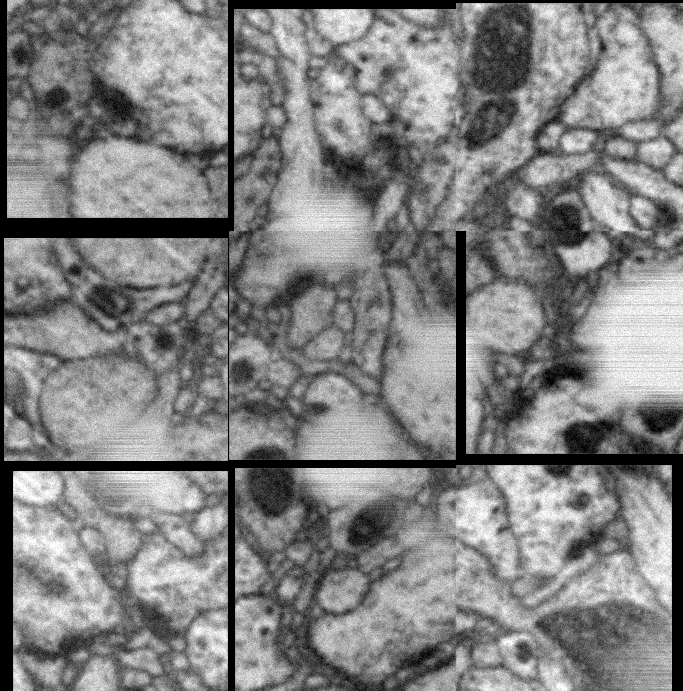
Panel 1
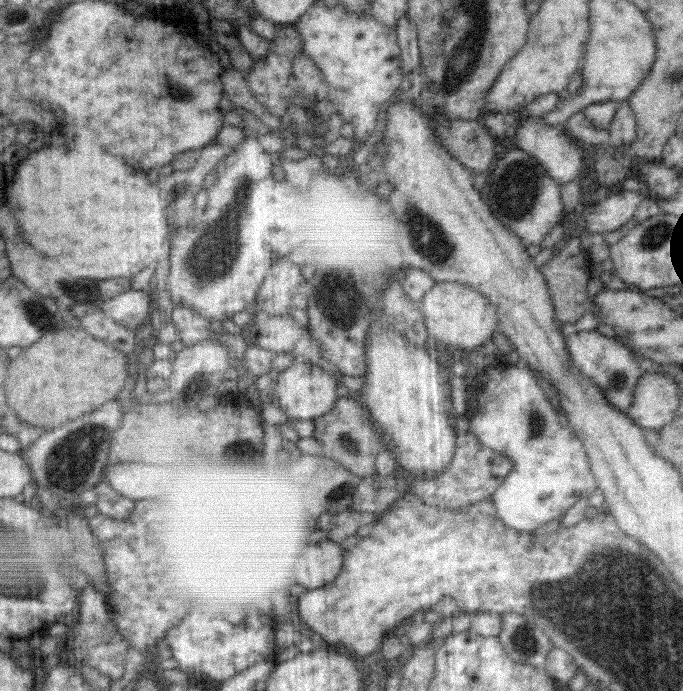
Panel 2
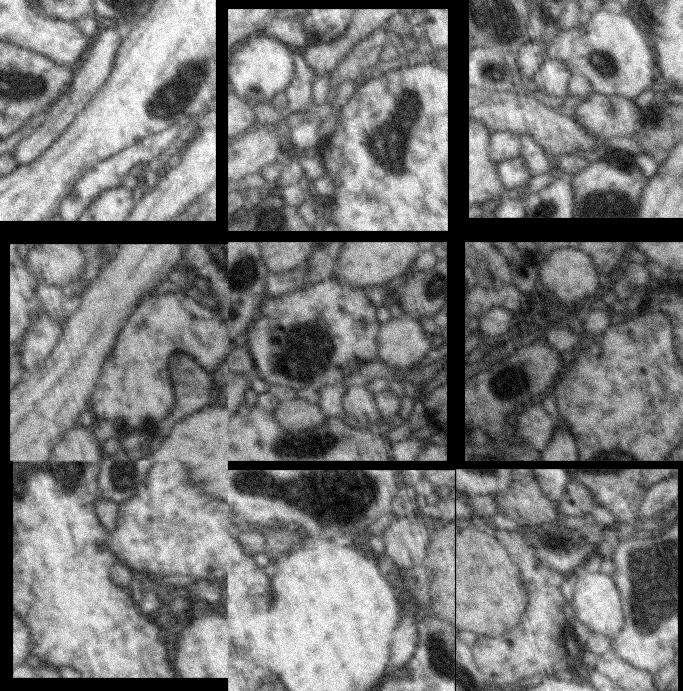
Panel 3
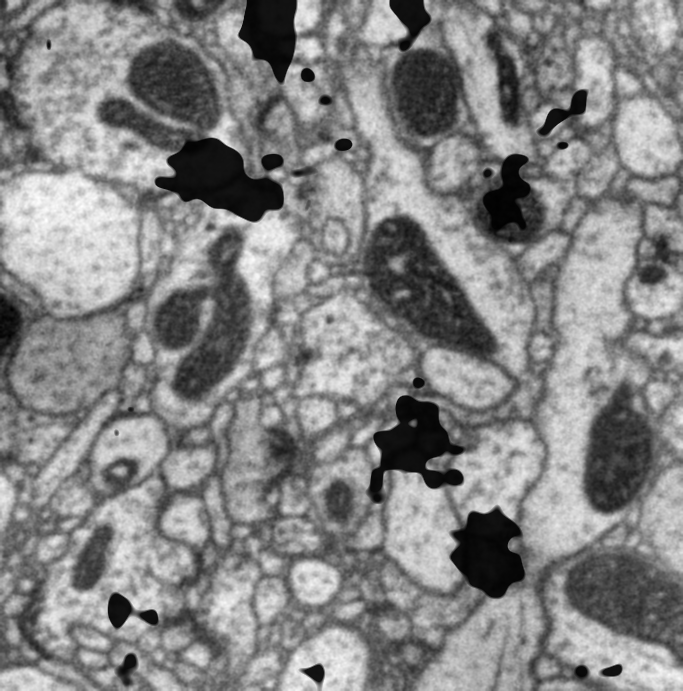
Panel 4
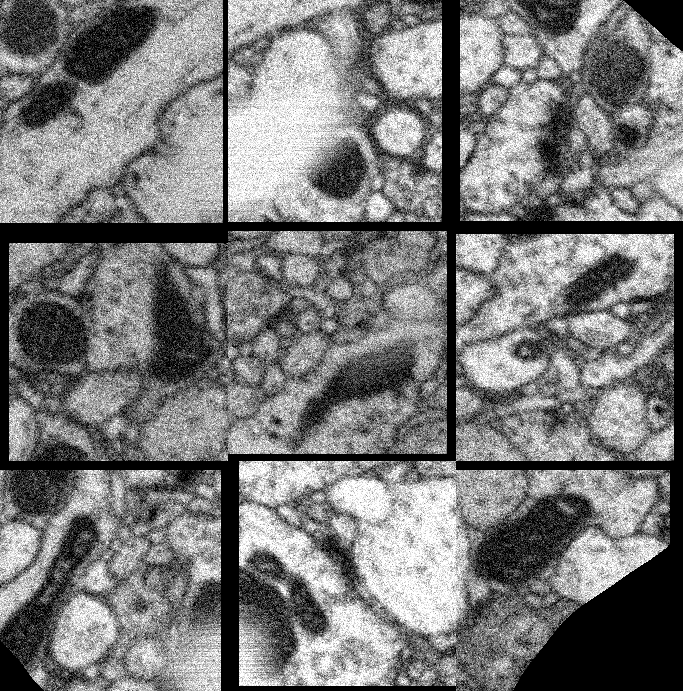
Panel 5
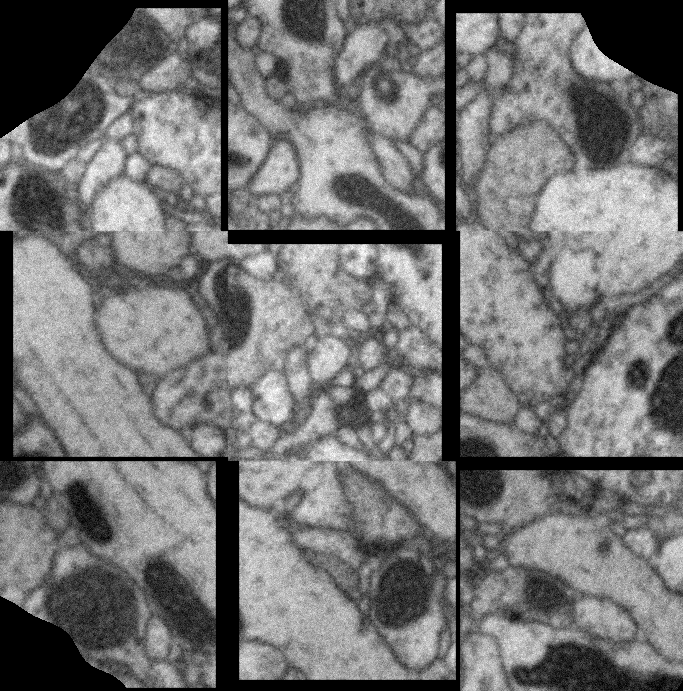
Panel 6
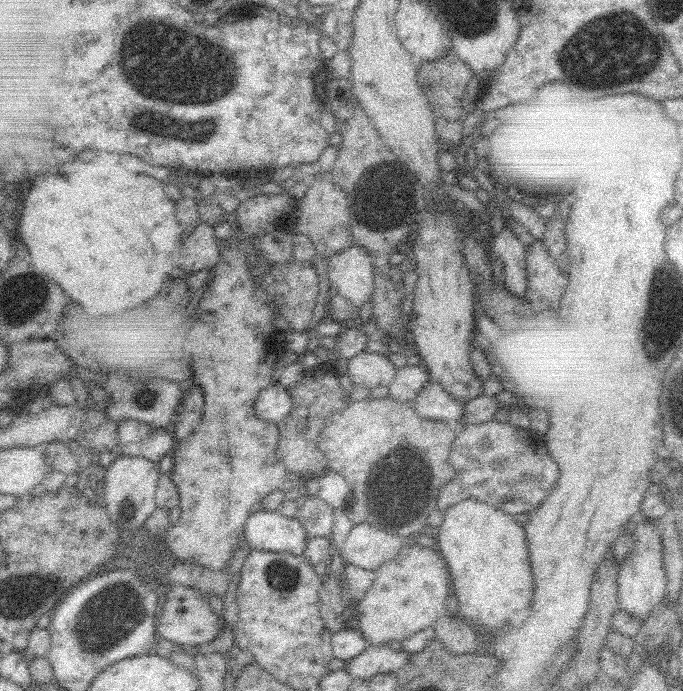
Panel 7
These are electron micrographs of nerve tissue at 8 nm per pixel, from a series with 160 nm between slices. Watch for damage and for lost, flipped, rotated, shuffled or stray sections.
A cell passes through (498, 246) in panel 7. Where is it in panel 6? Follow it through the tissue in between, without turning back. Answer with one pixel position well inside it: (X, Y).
(325, 507)

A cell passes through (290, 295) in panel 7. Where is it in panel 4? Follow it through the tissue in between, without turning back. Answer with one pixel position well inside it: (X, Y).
(273, 348)

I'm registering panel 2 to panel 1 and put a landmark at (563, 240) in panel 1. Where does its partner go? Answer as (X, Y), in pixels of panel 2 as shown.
(508, 223)

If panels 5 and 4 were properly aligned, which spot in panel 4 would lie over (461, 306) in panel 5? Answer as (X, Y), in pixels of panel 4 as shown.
(180, 480)

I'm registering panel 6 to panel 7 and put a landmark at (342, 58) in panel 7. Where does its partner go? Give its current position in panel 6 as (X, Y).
(614, 533)

